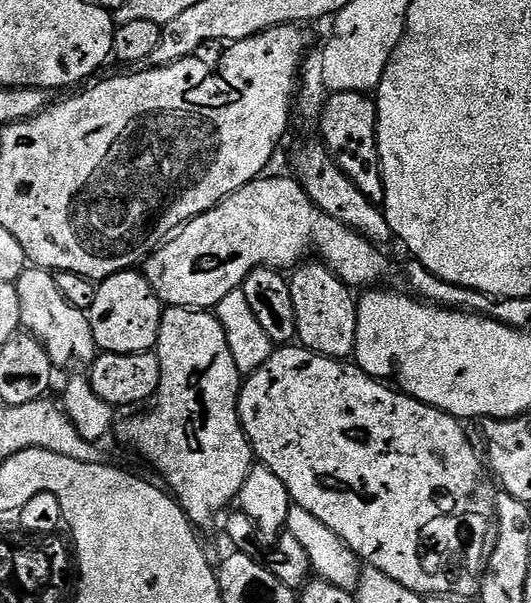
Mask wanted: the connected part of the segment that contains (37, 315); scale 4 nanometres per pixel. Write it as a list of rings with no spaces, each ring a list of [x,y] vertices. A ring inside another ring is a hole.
[[[31,265],[18,277],[16,283],[20,292],[20,320],[22,330],[40,340],[55,367],[62,368],[73,358],[79,358],[83,364],[89,364],[96,357],[96,347],[87,311],[72,308],[64,295],[60,293],[54,274],[40,266]]]

